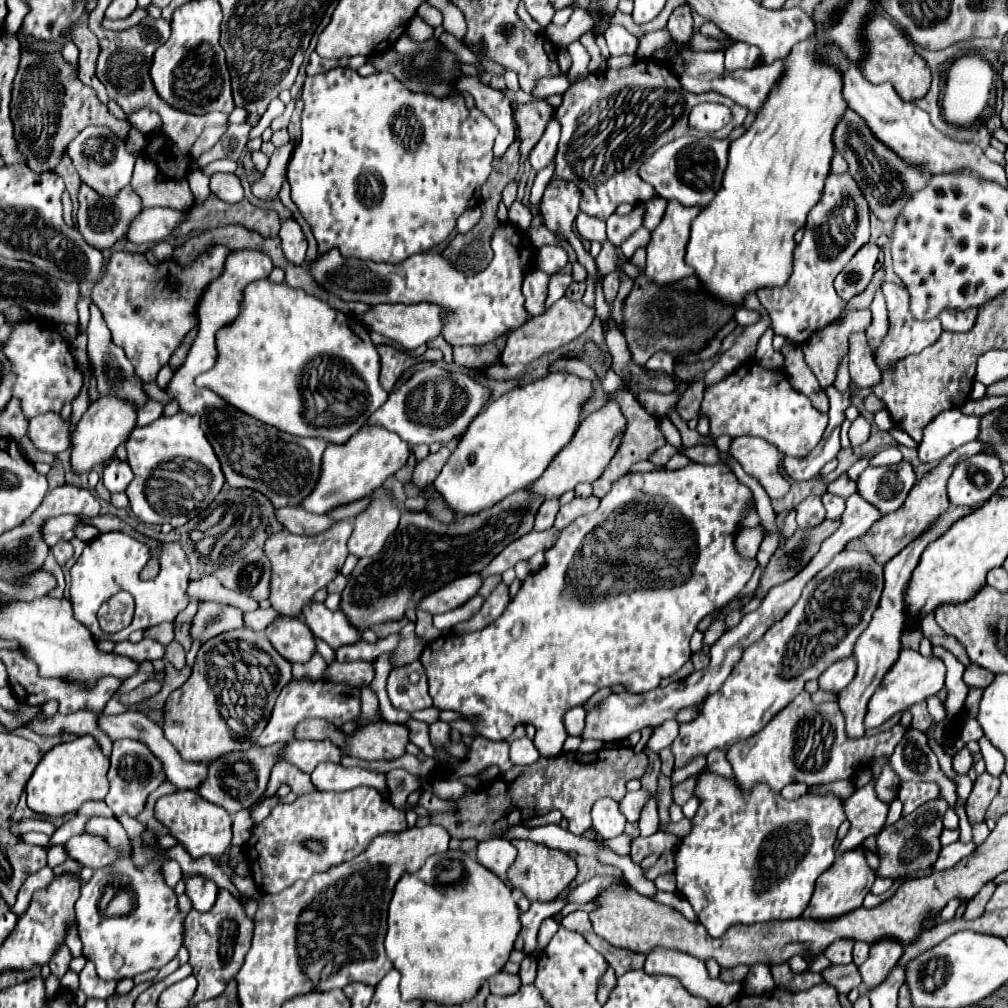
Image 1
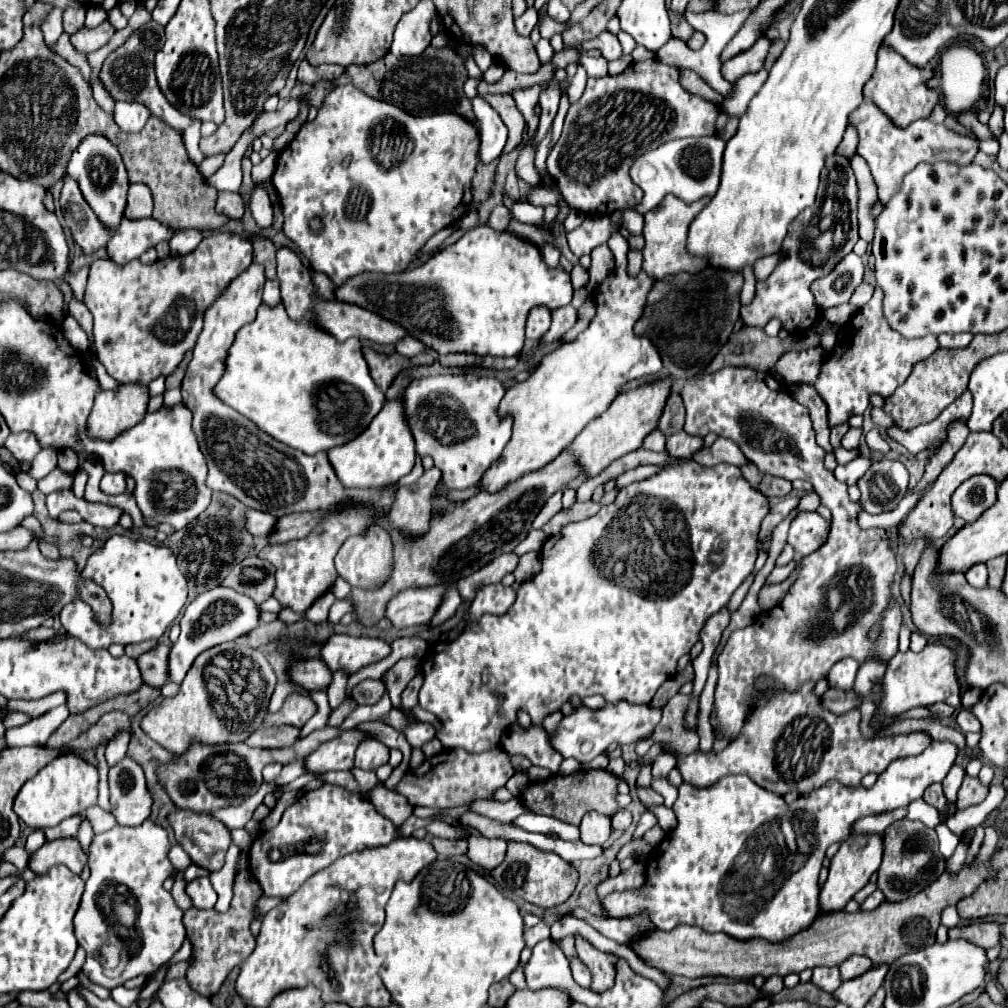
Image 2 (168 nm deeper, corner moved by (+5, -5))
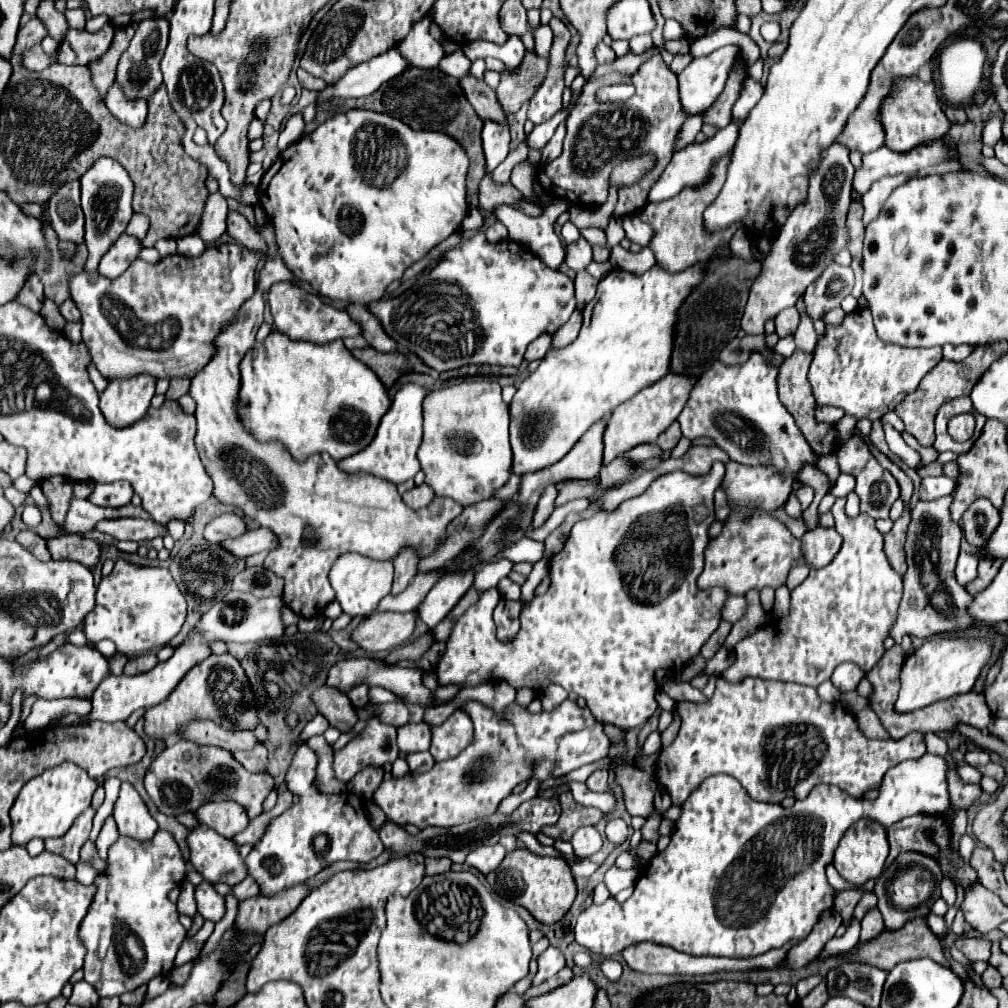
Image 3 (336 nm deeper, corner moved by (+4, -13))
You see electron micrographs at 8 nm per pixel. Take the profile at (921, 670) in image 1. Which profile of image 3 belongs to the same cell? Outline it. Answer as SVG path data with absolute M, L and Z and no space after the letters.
M933 636L921 648L909 656L901 668L901 690L895 702L899 714L921 710L933 702L965 694L973 688L983 664L991 656L989 640L963 640L963 638L941 638Z

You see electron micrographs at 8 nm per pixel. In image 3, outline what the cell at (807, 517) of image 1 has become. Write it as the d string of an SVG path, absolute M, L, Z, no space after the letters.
M817 526L801 536L801 554L805 564L811 568L827 566L839 552L839 548L841 548L841 536L837 534L835 528Z

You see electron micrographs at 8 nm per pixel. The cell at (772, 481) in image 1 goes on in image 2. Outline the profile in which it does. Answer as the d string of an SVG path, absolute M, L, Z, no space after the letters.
M718 438L710 448L700 448L698 452L692 454L692 460L702 464L702 466L716 466L720 462L728 462L734 466L744 466L748 460L744 460L742 452L732 444L732 440Z

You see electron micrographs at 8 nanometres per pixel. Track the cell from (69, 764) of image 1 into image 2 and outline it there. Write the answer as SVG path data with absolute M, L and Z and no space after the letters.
M62 754L44 766L34 778L30 778L14 800L14 812L30 828L52 828L64 818L84 814L88 806L94 806L98 798L98 770L82 760L78 754Z

